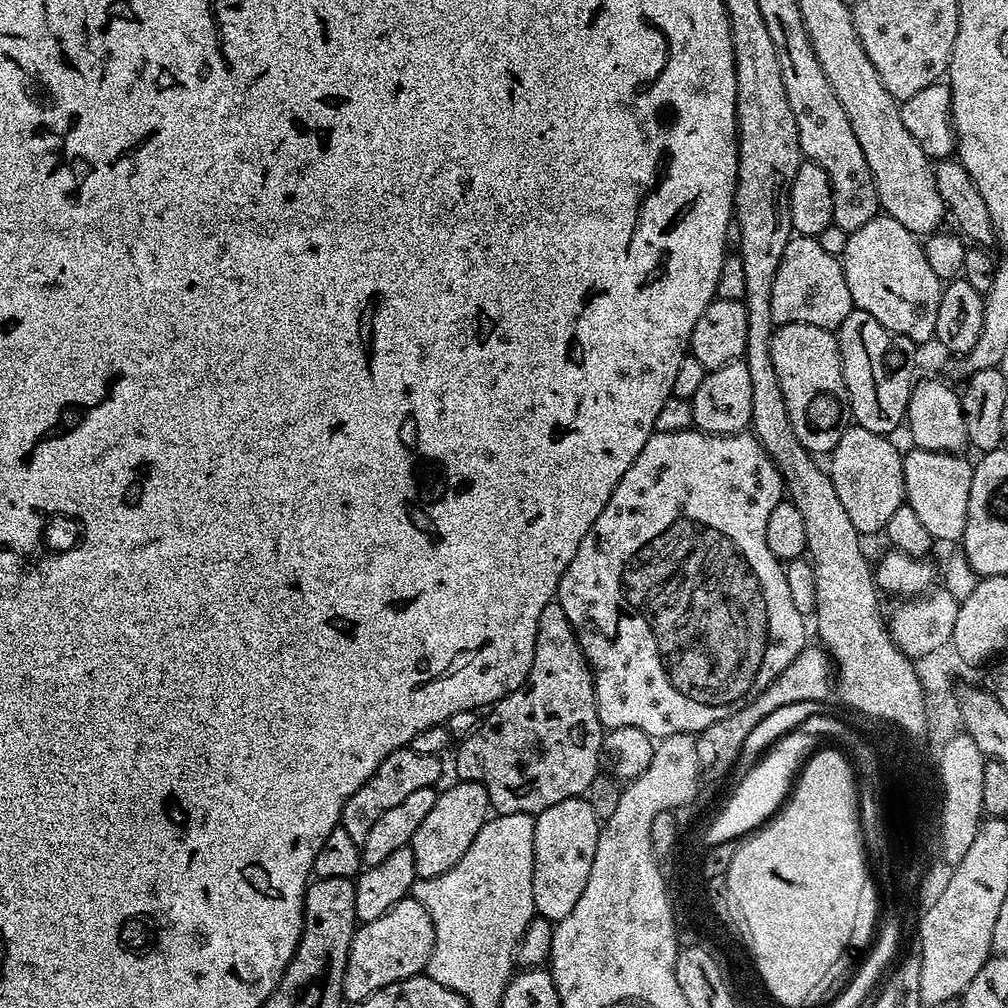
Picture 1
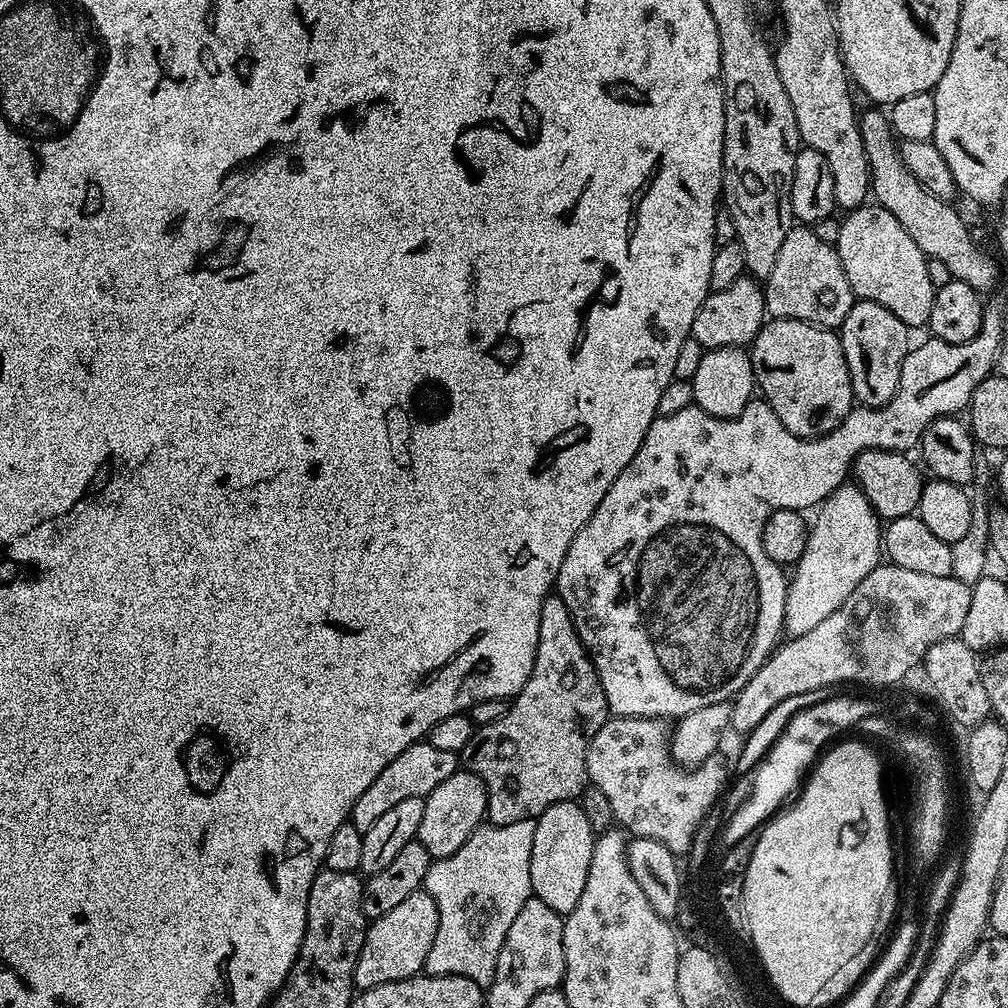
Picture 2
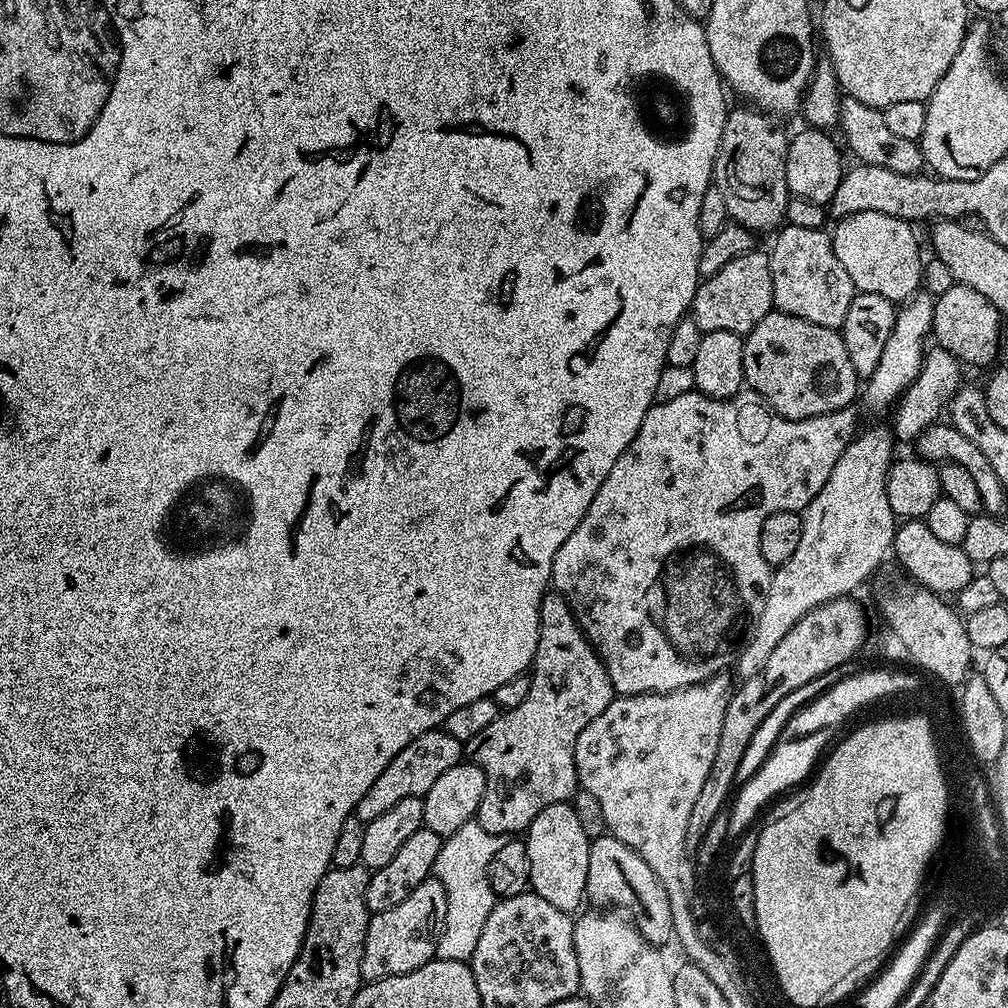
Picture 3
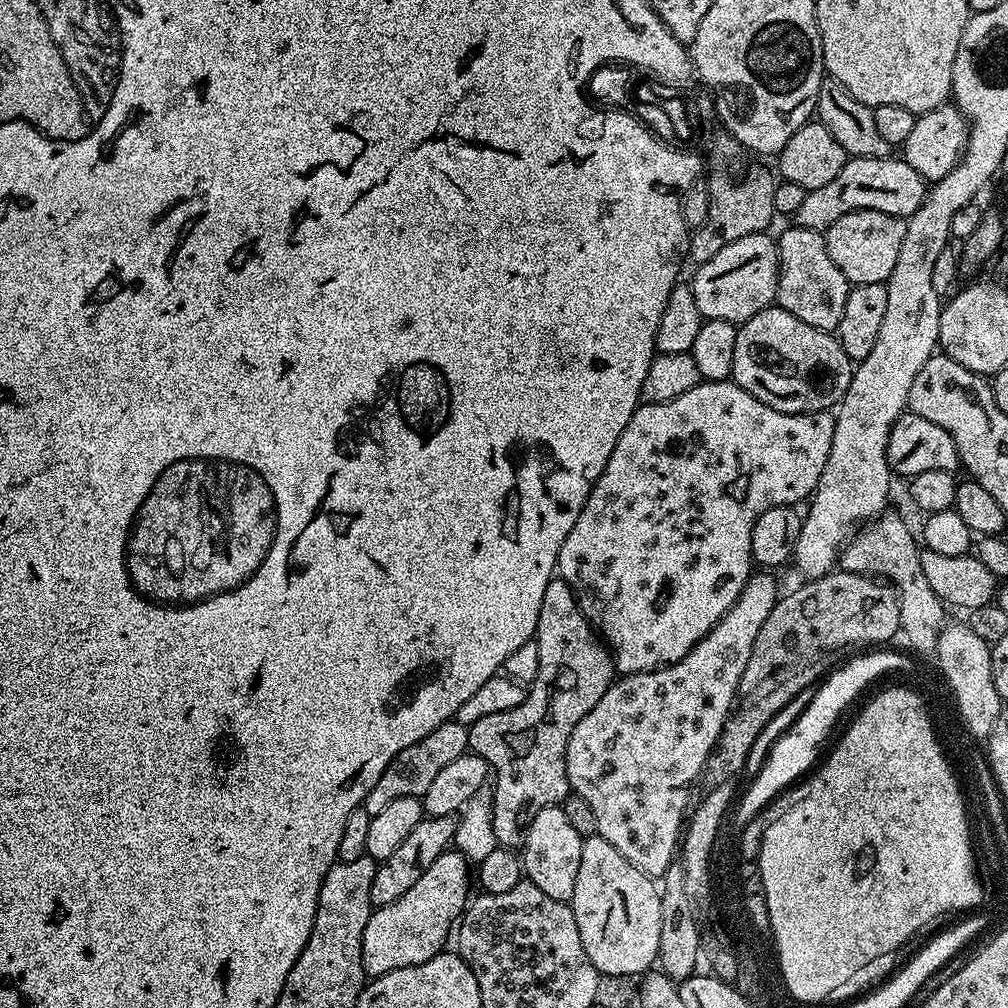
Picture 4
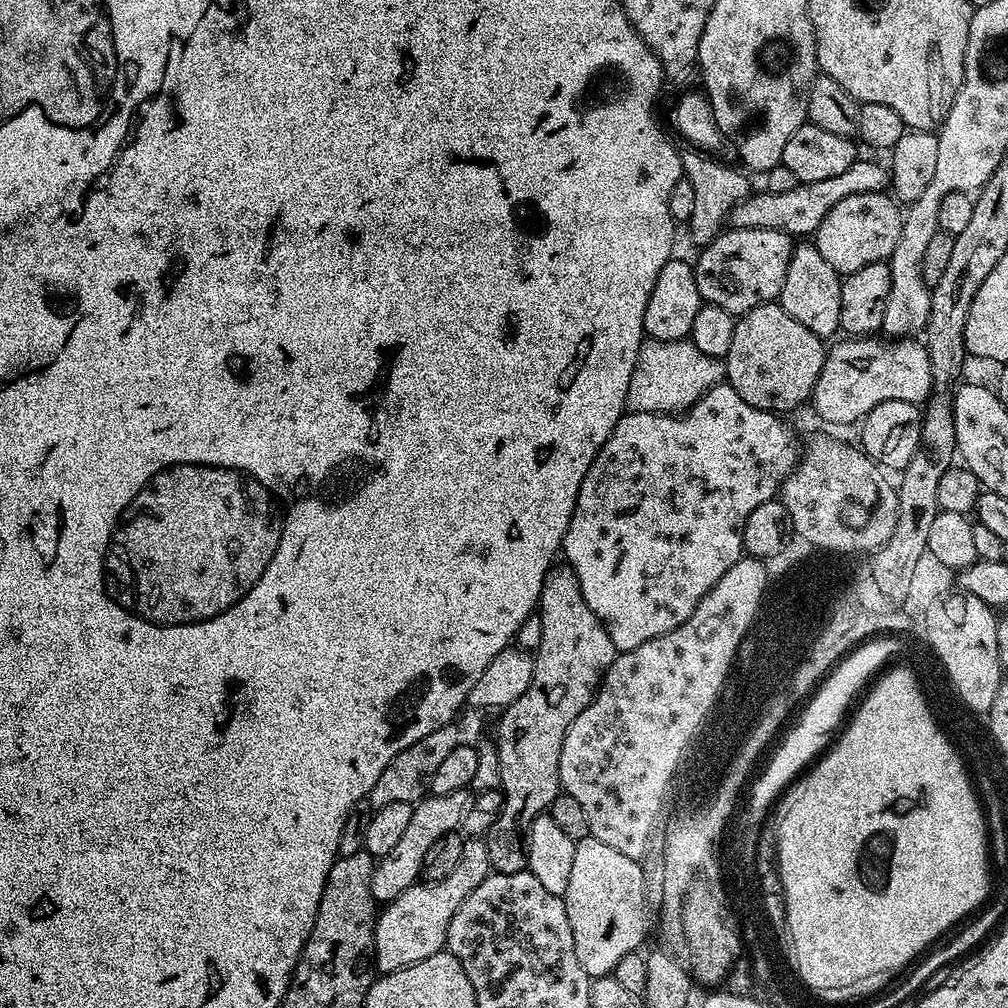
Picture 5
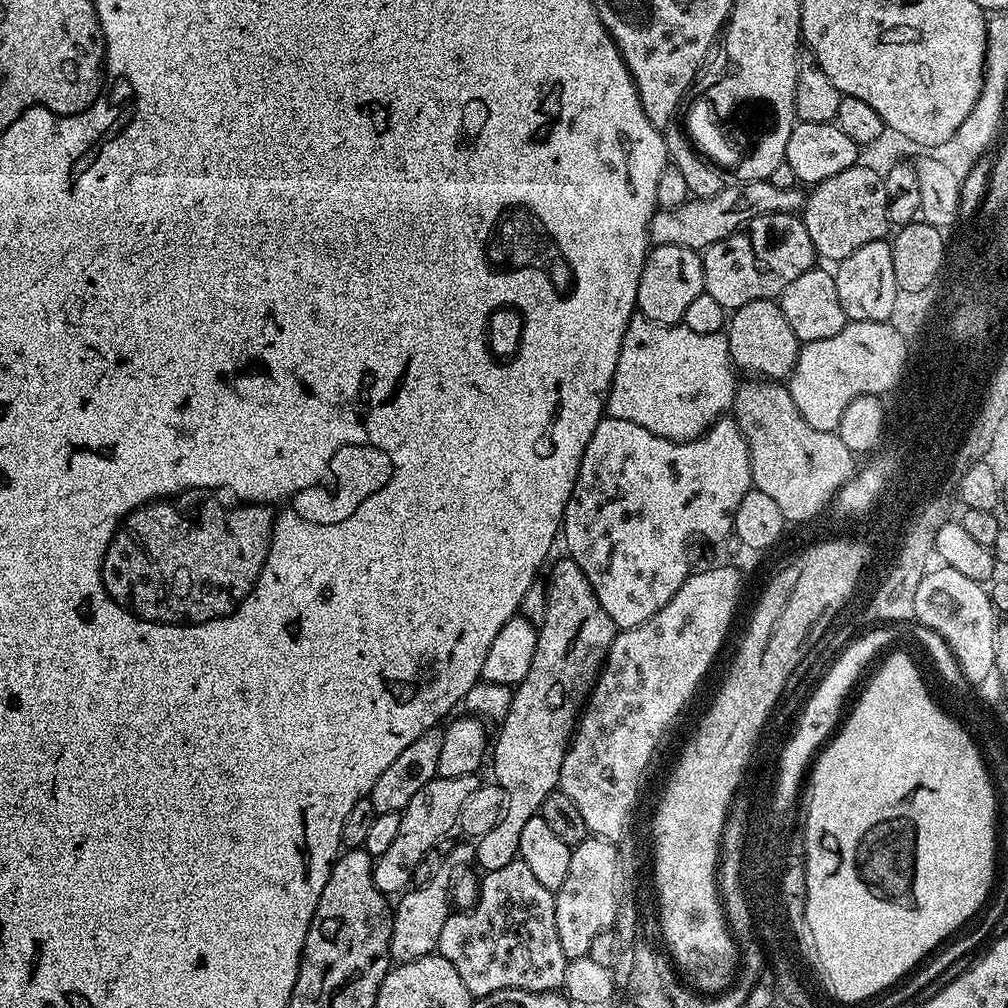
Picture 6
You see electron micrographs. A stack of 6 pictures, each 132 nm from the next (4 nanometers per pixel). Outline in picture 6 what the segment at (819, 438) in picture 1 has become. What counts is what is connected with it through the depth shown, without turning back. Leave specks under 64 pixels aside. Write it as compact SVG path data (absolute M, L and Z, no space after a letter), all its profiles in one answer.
M755 300L735 309L727 317L726 335L730 346L730 358L741 373L744 371L748 372L744 374L777 382L791 376L792 367L795 366L802 347L794 330L790 330L790 322L786 322L786 314L782 314L776 300Z

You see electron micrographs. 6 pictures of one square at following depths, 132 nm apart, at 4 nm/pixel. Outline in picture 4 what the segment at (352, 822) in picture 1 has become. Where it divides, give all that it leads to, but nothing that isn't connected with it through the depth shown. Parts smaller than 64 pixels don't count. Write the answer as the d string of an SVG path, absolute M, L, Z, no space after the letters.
M455 719L448 720L442 726L430 730L426 738L418 738L414 746L406 746L406 750L402 750L394 757L390 766L382 770L382 778L374 782L374 790L366 794L363 808L373 816L378 814L378 810L383 810L389 802L394 802L397 798L410 798L411 796L423 798L426 790L430 790L430 785L434 783L434 777L448 763L454 762L454 758L462 758L467 751L469 751L468 728L463 724L457 724Z

